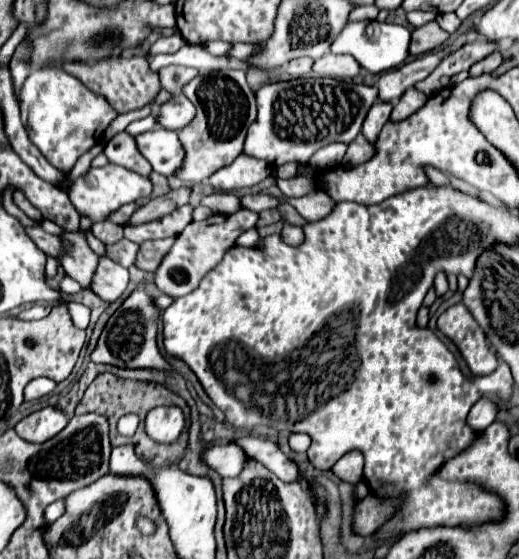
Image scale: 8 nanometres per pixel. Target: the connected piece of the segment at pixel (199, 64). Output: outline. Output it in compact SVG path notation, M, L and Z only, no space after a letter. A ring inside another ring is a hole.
M183 44L183 48L175 54L157 54L151 58L151 70L159 70L169 64L183 64L183 66L193 66L193 68L231 68L231 60L227 56L213 56L205 48Z

